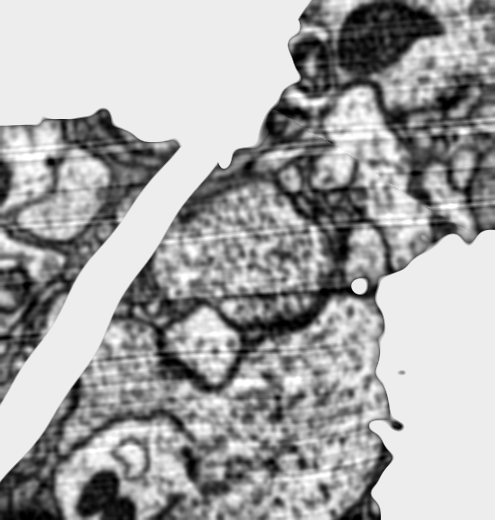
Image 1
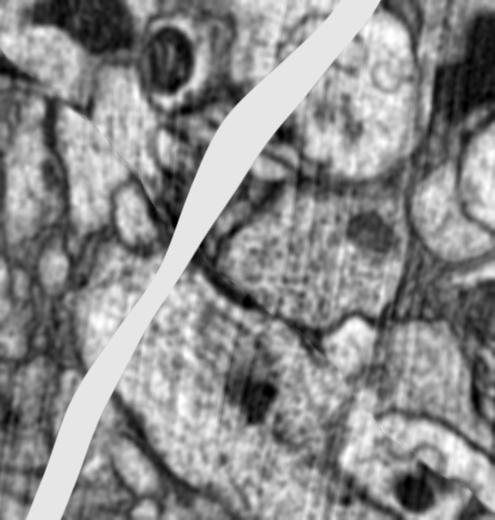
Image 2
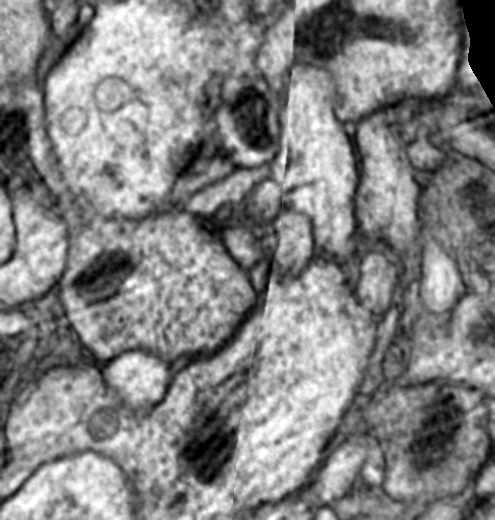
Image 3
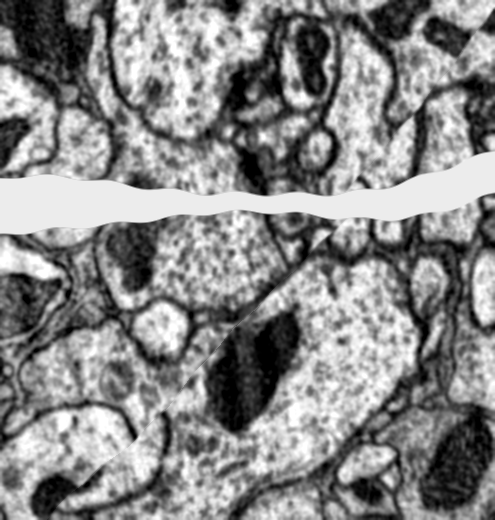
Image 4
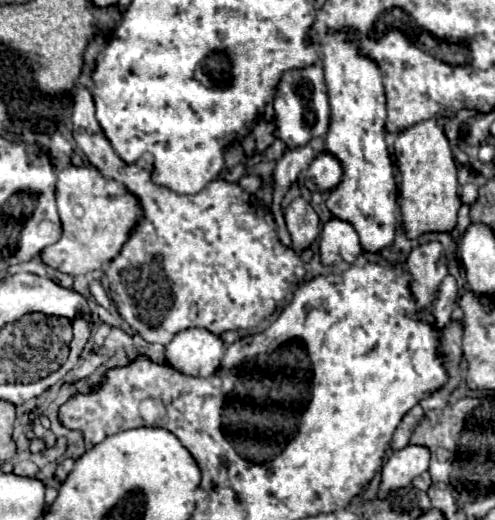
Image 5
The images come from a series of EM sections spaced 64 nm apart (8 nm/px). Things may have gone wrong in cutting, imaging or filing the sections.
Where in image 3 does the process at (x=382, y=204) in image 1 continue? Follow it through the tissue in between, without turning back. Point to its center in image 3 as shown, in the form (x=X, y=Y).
(x=322, y=177)

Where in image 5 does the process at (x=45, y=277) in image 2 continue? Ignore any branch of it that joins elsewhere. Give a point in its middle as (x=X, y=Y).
(x=427, y=264)

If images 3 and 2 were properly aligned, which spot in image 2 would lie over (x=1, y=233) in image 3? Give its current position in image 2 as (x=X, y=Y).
(x=472, y=188)

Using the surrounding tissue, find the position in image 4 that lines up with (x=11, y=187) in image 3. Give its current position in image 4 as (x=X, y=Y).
(x=62, y=103)

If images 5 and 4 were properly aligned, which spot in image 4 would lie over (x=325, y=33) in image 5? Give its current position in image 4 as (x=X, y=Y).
(x=349, y=0)

